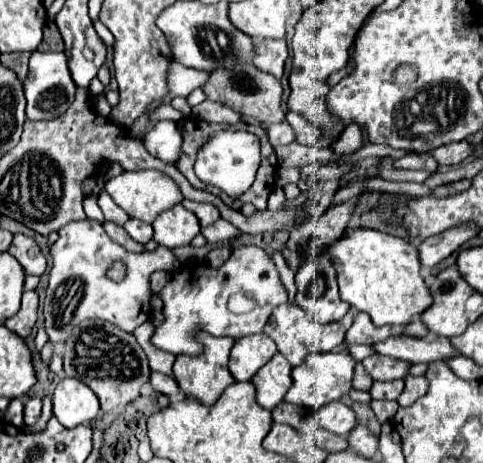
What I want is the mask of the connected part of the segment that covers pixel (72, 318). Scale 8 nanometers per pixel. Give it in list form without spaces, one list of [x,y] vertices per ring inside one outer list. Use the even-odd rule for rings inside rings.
[[[83,219],[65,225],[59,231],[59,239],[51,247],[53,267],[49,273],[49,287],[45,297],[45,331],[53,345],[63,345],[71,331],[85,319],[101,319],[117,325],[119,329],[133,333],[137,325],[145,323],[151,315],[149,299],[149,275],[157,269],[179,267],[177,257],[167,247],[157,247],[155,251],[131,253],[117,245],[103,229],[99,221]],[[113,261],[123,261],[127,265],[127,277],[121,283],[113,283],[105,277],[105,271]]]

